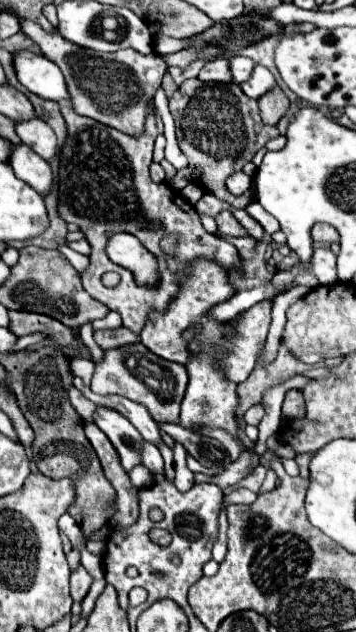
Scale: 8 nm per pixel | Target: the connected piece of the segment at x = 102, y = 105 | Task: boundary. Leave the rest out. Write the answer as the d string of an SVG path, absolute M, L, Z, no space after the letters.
M21 21L21 25L23 25L23 33L27 33L41 47L43 55L63 71L73 101L73 109L79 115L91 117L125 135L139 137L143 133L147 105L149 101L155 99L155 93L161 87L163 73L167 71L165 61L157 53L143 55L137 53L135 49L99 53L99 51L77 47L65 41L59 33L45 33L33 21Z

